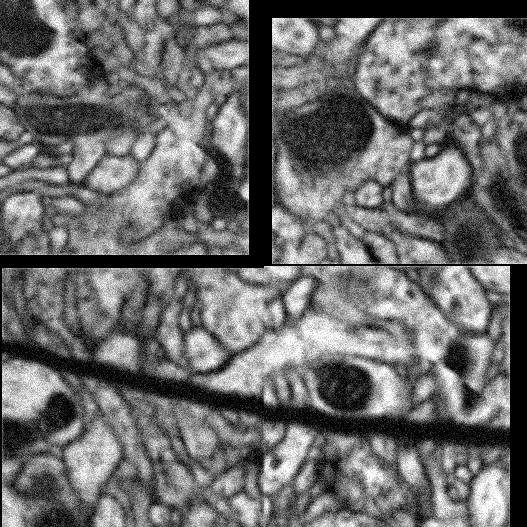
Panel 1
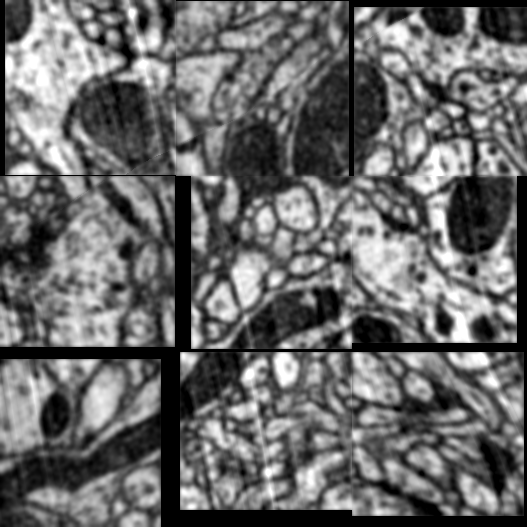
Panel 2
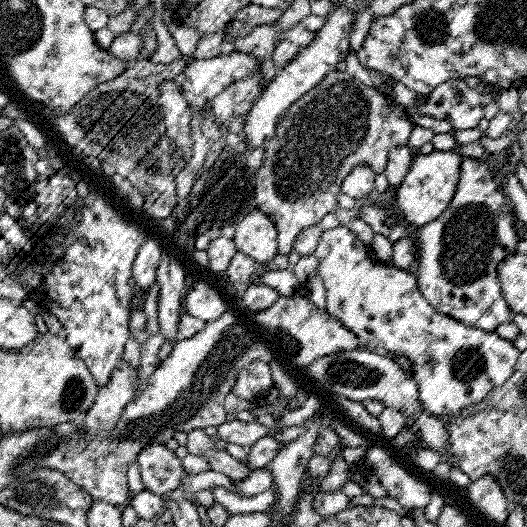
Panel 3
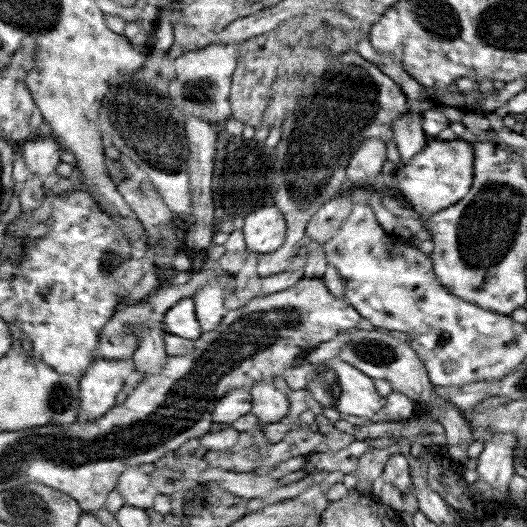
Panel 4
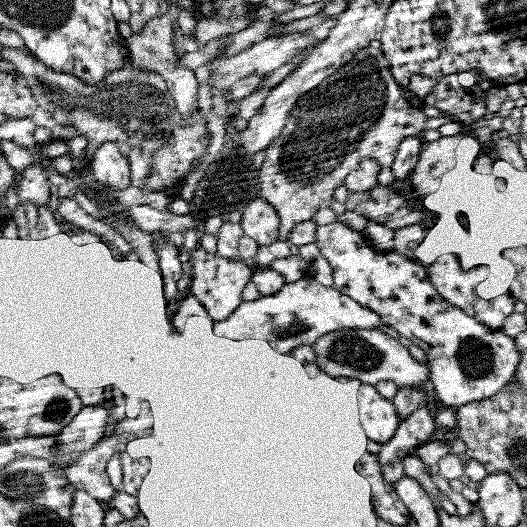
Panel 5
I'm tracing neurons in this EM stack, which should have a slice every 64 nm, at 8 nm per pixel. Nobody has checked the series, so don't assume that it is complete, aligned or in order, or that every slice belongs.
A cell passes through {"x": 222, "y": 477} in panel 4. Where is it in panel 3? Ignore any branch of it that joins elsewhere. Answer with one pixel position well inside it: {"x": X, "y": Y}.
{"x": 199, "y": 442}

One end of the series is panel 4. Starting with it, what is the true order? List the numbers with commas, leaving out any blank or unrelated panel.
4, 2, 3, 5, 1

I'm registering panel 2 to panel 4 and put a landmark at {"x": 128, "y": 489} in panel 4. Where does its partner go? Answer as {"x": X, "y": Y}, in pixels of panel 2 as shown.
{"x": 130, "y": 495}

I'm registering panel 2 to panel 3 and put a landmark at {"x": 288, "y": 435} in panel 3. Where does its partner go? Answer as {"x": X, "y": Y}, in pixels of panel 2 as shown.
{"x": 288, "y": 413}

